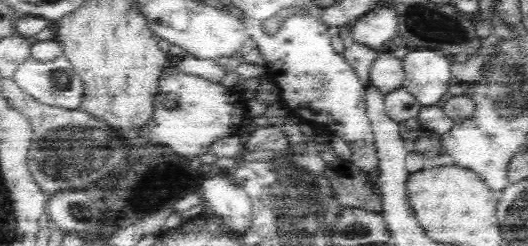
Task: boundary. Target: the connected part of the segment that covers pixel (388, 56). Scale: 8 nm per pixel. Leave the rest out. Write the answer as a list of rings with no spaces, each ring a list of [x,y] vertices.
[[[391,49],[381,50],[370,68],[369,82],[383,95],[386,95],[402,87],[403,80],[402,59],[397,58]]]

